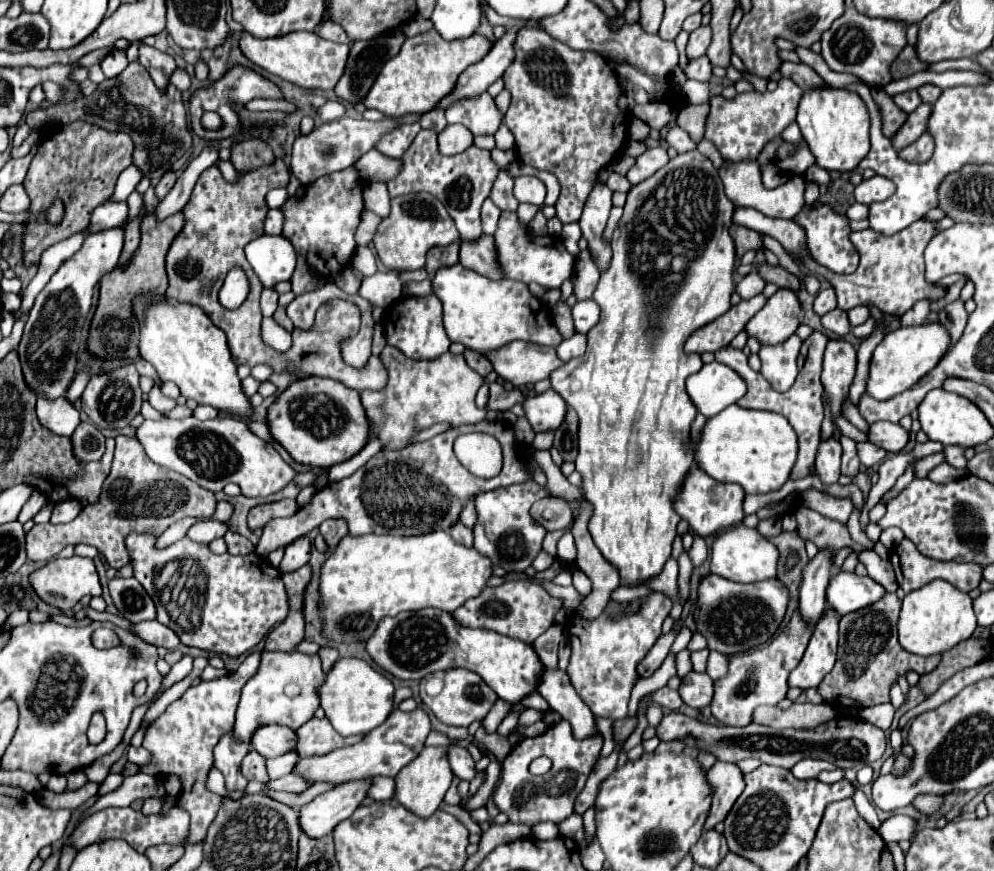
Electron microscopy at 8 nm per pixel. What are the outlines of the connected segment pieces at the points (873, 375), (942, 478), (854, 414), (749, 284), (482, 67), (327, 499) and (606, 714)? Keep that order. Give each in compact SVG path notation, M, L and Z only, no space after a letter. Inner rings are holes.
M926 322L920 326L902 326L884 336L876 346L870 362L870 378L866 392L878 400L892 398L912 388L930 368L934 368L950 346L950 334L940 322Z
M942 462L940 466L936 466L936 468L930 472L928 478L930 478L932 482L936 482L936 484L946 484L946 482L954 482L954 480L964 478L964 476L968 476L968 468L958 470L958 468L952 468L950 464Z
M846 396L846 406L842 406L842 416L848 420L848 422L852 422L856 428L860 428L862 432L868 432L868 422L860 416L860 412L858 412L858 408L850 402L850 396Z
M752 270L748 276L744 276L744 278L736 284L734 292L738 292L742 300L750 300L752 296L762 294L764 286L766 286L766 282L762 280L762 276L760 276L756 270Z
M488 10L486 16L492 22L492 26L496 26L496 24L504 26L506 34L500 40L496 40L492 50L478 64L472 64L470 68L466 68L460 74L454 92L450 96L446 96L442 100L442 104L438 106L442 110L446 110L458 98L468 98L468 96L482 94L494 80L498 80L506 72L506 68L514 60L514 38L516 38L518 30L526 28L526 20L502 18L494 10Z
M478 422L460 428L450 428L438 438L406 446L402 450L380 450L372 456L360 470L340 482L328 482L320 488L306 506L298 508L298 514L290 518L274 518L264 526L260 542L256 546L258 556L268 556L278 546L288 546L300 536L306 536L310 530L320 526L330 518L344 518L348 522L350 536L364 534L396 534L396 536L416 536L426 534L430 530L450 530L450 526L458 520L462 504L476 496L478 492L488 492L494 488L510 486L516 482L530 480L530 474L524 468L524 456L518 452L518 444L514 440L512 426L506 422L490 424ZM468 432L486 432L494 436L504 454L502 474L484 480L470 474L464 466L460 466L458 458L452 452L452 444L456 436Z
M654 592L648 598L642 598L640 614L624 616L624 608L624 604L612 600L602 612L602 616L598 616L592 622L586 622L576 614L566 622L566 634L572 646L572 656L566 670L570 682L576 688L578 696L590 706L594 716L612 720L626 718L630 692L638 678L636 664L648 654L648 650L660 638L662 622L670 614L672 602L664 594ZM610 614L616 614L616 618L612 618Z

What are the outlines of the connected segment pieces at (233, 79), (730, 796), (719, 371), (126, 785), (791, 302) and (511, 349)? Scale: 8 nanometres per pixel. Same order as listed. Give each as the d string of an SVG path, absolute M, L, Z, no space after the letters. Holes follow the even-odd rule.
M236 66L236 68L228 70L226 76L222 76L218 82L214 82L210 88L196 90L196 94L192 96L192 100L190 100L190 116L192 116L190 122L192 122L194 134L198 134L200 138L210 140L210 142L214 142L218 138L232 136L240 128L240 116L238 116L238 112L234 110L232 104L242 104L244 106L246 102L250 102L254 98L280 98L280 90L270 80L266 80L260 74L256 74L252 70L246 70L242 66ZM204 112L216 112L222 118L222 126L218 130L206 130L202 126L202 122L200 122L200 118L202 118Z
M716 762L708 770L708 782L712 784L714 794L712 794L712 808L704 826L706 830L714 828L718 822L726 818L726 814L732 810L734 802L744 790L742 770L736 764L728 764L728 762Z
M712 362L704 364L700 372L688 378L686 390L698 412L710 418L730 404L736 404L748 388L738 372L734 372L726 364Z
M134 774L124 778L124 782L120 784L120 788L116 788L114 792L100 796L98 802L88 810L88 814L96 812L96 810L104 810L110 806L130 806L134 800L142 798L152 798L152 796L162 796L164 794L164 784L160 778L156 776L148 776L148 774Z
M780 288L766 306L756 312L756 316L746 324L748 338L756 338L760 344L776 346L786 342L796 328L800 326L800 302L798 296L790 290Z
M514 340L494 350L494 354L486 354L486 358L492 362L498 376L512 382L514 386L546 380L552 370L562 366L554 348L522 340Z

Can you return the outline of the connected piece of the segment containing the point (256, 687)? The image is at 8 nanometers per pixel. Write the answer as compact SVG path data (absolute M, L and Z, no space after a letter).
M262 652L258 672L248 678L242 688L242 698L236 710L236 724L234 734L242 742L250 742L252 732L264 724L282 724L292 730L298 730L306 724L320 706L318 700L318 686L324 682L324 672L320 666L318 654L302 654L294 652Z

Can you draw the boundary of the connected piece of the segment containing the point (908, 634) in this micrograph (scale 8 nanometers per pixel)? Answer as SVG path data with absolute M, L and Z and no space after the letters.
M932 580L930 584L922 586L906 594L902 600L902 610L898 618L898 640L902 648L910 650L918 656L932 656L942 654L962 640L968 640L976 630L976 616L972 610L972 598L966 592L960 592L946 580Z

